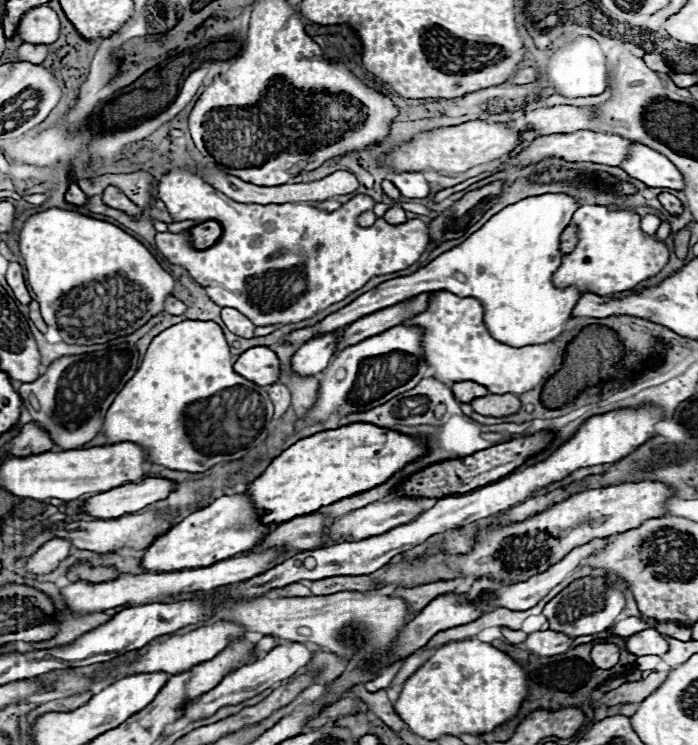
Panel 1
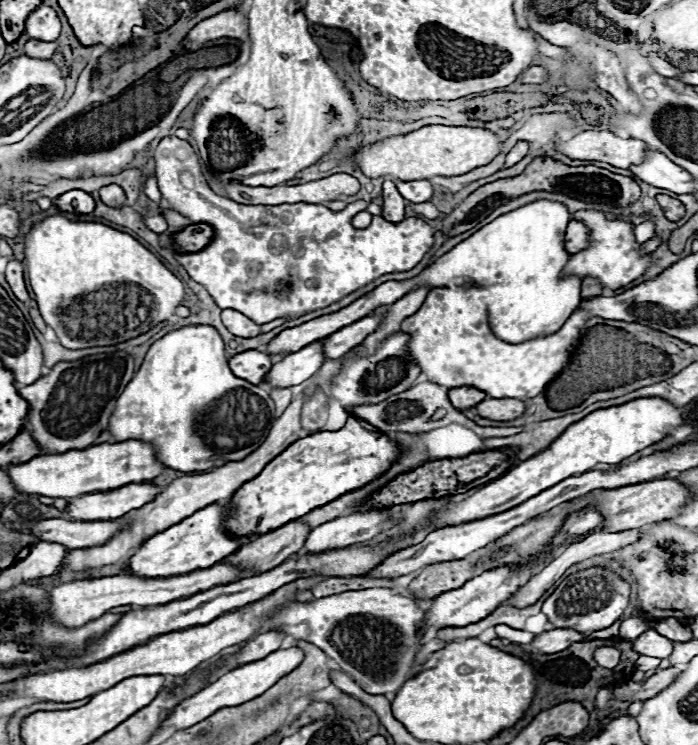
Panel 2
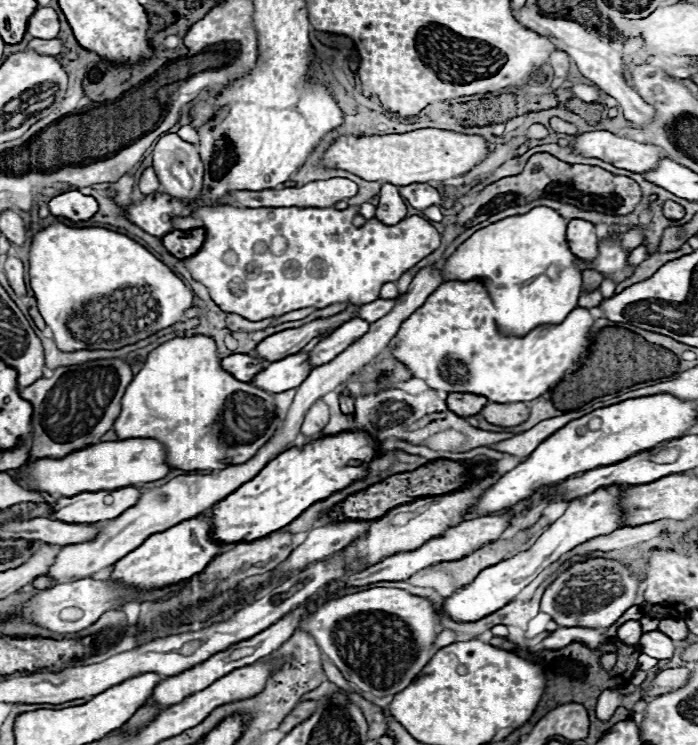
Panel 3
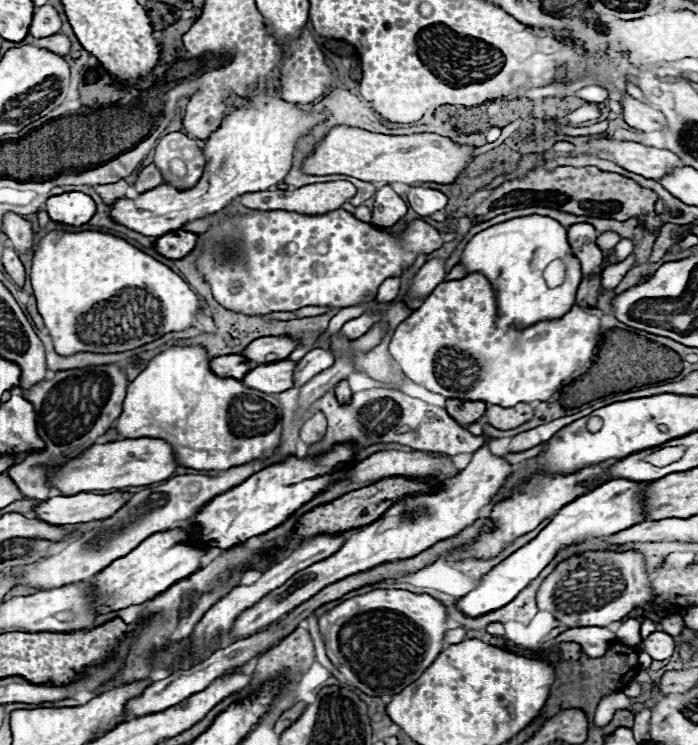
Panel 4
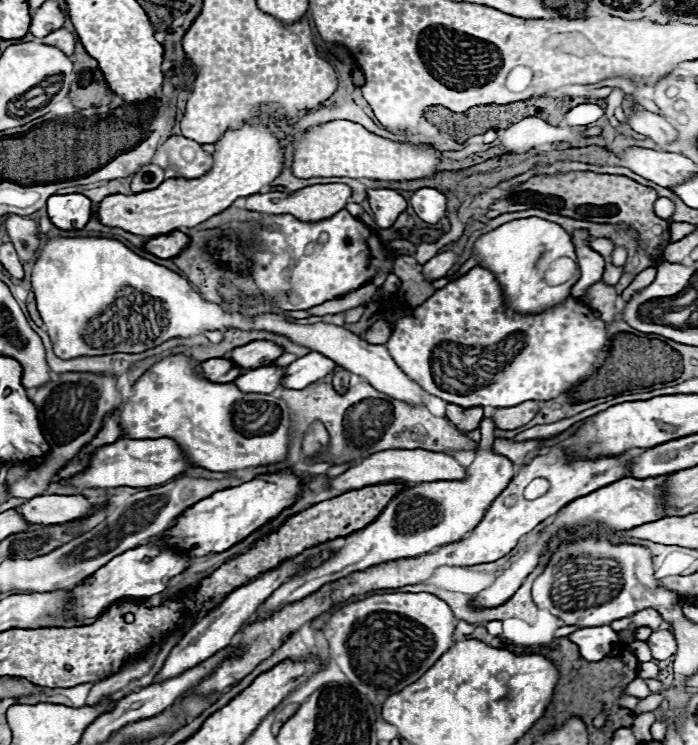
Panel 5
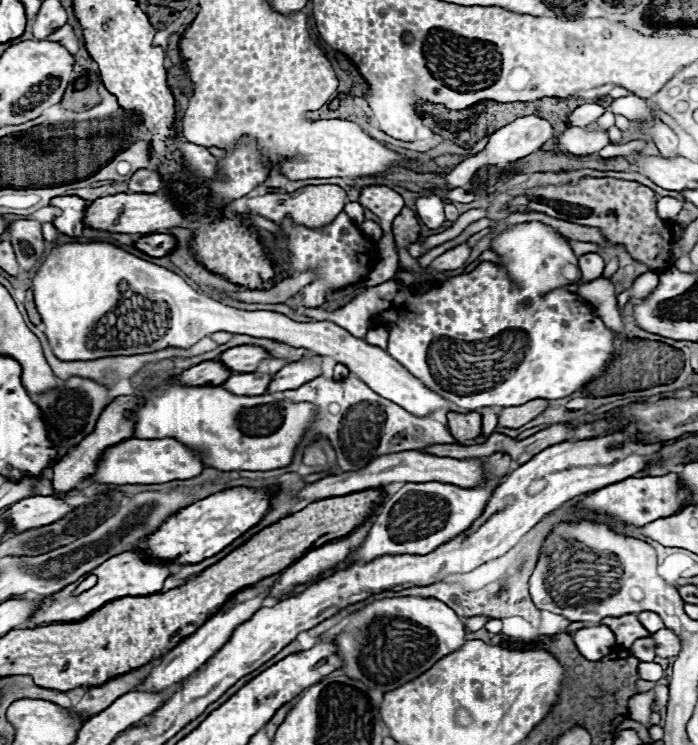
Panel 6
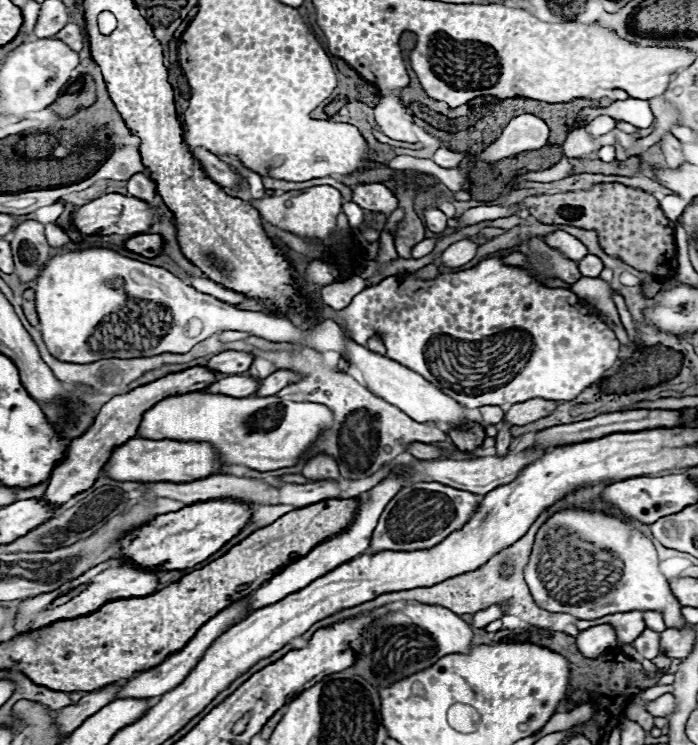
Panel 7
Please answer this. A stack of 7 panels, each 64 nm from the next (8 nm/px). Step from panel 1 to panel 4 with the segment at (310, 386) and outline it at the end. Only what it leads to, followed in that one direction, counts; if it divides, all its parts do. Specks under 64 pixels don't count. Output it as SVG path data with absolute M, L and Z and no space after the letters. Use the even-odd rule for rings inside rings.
M314 414L304 426L302 426L302 430L300 430L300 438L308 444L308 446L312 446L312 444L316 444L318 440L322 440L324 438L324 434L326 434L326 418L324 418L324 414Z

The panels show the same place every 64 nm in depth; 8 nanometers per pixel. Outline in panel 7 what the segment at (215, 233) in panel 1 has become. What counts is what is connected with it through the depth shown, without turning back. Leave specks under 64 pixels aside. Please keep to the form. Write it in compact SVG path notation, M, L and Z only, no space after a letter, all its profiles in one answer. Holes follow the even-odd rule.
M136 234L124 242L124 248L144 258L154 258L162 250L162 238L158 234Z

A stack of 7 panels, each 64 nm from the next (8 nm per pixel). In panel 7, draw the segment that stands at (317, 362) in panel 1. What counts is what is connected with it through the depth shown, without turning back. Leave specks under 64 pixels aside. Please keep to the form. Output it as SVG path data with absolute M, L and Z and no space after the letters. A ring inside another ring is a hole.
M232 374L232 376L220 376L214 384L210 384L208 388L204 388L204 392L220 392L232 398L246 398L250 394L256 392L260 380L248 378L248 376L240 376L240 374Z

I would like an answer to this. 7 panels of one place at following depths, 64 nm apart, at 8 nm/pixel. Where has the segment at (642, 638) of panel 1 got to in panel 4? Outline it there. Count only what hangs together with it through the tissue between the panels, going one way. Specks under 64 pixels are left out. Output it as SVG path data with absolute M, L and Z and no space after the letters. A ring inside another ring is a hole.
M652 632L648 638L642 640L646 652L654 658L654 660L666 660L674 654L674 648L676 648L676 642L670 634L666 632Z

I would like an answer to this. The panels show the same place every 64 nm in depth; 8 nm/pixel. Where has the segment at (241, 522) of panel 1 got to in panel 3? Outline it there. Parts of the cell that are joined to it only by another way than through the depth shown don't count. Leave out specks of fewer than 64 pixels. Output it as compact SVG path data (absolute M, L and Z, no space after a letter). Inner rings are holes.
M200 514L164 532L152 534L150 538L144 540L140 548L132 550L128 556L124 556L124 560L118 560L112 566L110 580L122 586L132 586L138 592L148 592L148 590L164 588L170 584L178 584L182 580L188 580L200 574L208 566L208 562L218 554L218 550L224 548L220 542L212 540L210 528L212 528L210 518L206 514Z

